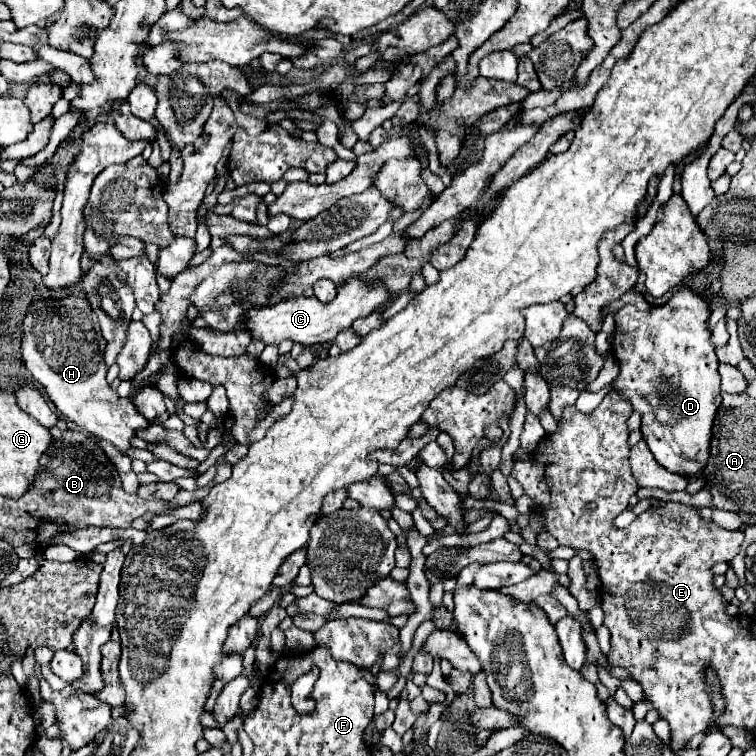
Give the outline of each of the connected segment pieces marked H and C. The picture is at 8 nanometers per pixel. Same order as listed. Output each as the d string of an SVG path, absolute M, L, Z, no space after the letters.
M71 294L65 298L45 298L29 304L21 340L21 360L25 368L45 388L49 400L67 420L125 452L131 448L129 440L135 436L135 430L147 428L149 422L135 410L131 400L119 398L107 384L103 346L105 342L99 334L99 322L87 298Z
M351 278L347 284L337 288L337 296L327 304L319 302L317 298L295 296L295 298L283 298L273 306L251 308L243 314L237 330L247 330L253 340L261 340L265 344L279 344L283 340L291 340L303 346L313 346L313 344L335 340L335 336L341 330L349 328L353 320L365 318L387 304L391 304L391 294L385 290L383 284L367 286L361 280Z

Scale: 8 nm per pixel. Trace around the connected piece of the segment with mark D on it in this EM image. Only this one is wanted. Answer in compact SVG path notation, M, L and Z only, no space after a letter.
M681 288L665 306L639 312L633 304L615 316L613 356L621 368L613 386L641 412L643 440L665 470L699 476L709 460L711 428L721 404L719 362L709 342L709 306L691 288Z

